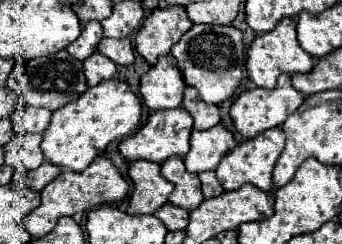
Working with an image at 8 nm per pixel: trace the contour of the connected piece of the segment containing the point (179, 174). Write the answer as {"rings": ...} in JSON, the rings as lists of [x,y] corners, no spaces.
{"rings":[[[172,156],[162,164],[162,174],[166,180],[170,180],[176,188],[170,194],[170,202],[174,206],[180,206],[184,210],[194,210],[200,206],[204,200],[202,188],[200,188],[200,178],[198,174],[190,174],[184,168],[184,162],[180,156]]]}

